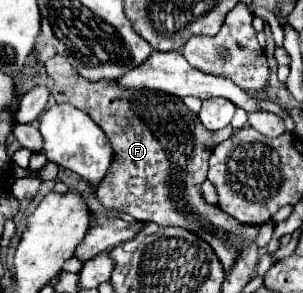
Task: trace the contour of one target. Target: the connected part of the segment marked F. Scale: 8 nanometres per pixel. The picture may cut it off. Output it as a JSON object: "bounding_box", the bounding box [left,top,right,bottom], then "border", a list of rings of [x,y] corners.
{"bounding_box":[45,55,259,271],"border":[[[55,55],[45,61],[53,77],[51,95],[57,103],[71,103],[85,111],[105,131],[113,145],[113,163],[97,187],[97,199],[105,209],[127,213],[137,221],[183,227],[205,239],[217,253],[223,269],[229,271],[239,249],[255,241],[259,227],[241,225],[221,209],[207,205],[201,197],[199,181],[207,179],[209,157],[213,149],[231,137],[233,129],[207,131],[199,119],[175,95],[161,91],[129,91],[117,87],[117,81],[87,81],[63,59]]]}

